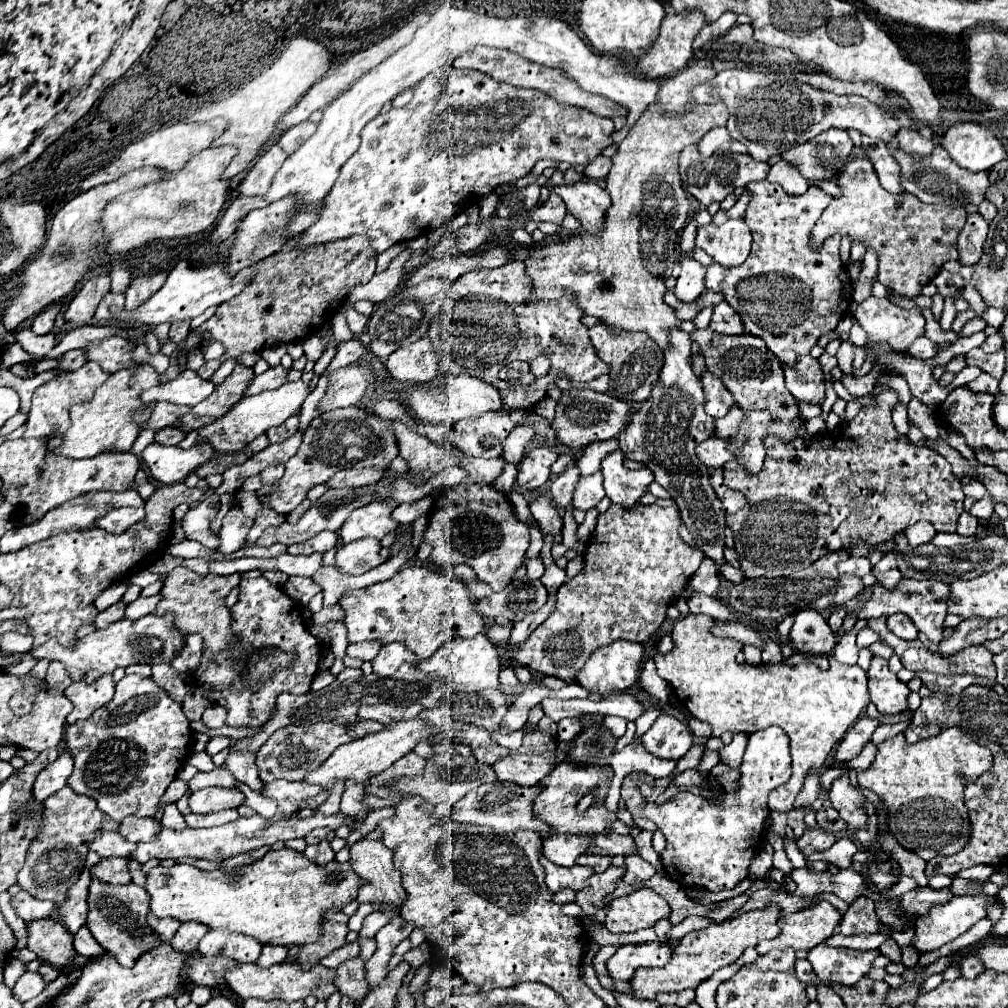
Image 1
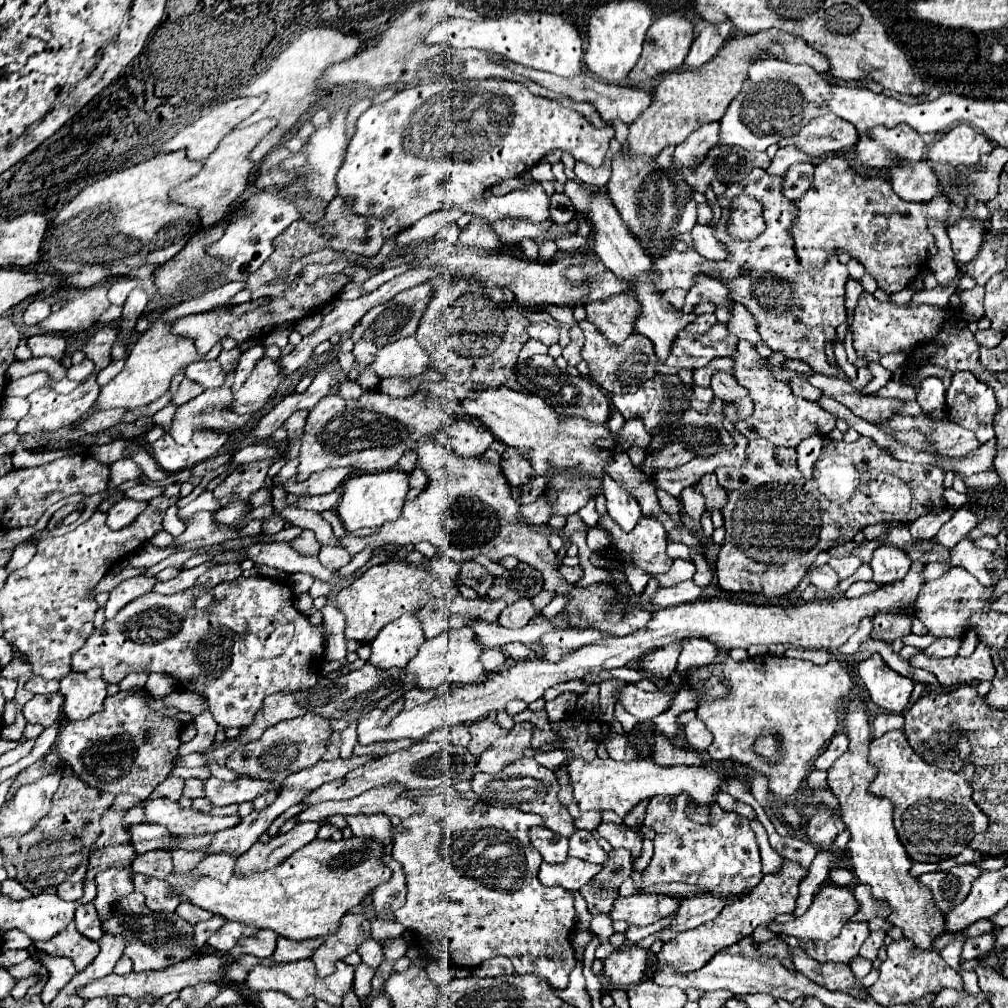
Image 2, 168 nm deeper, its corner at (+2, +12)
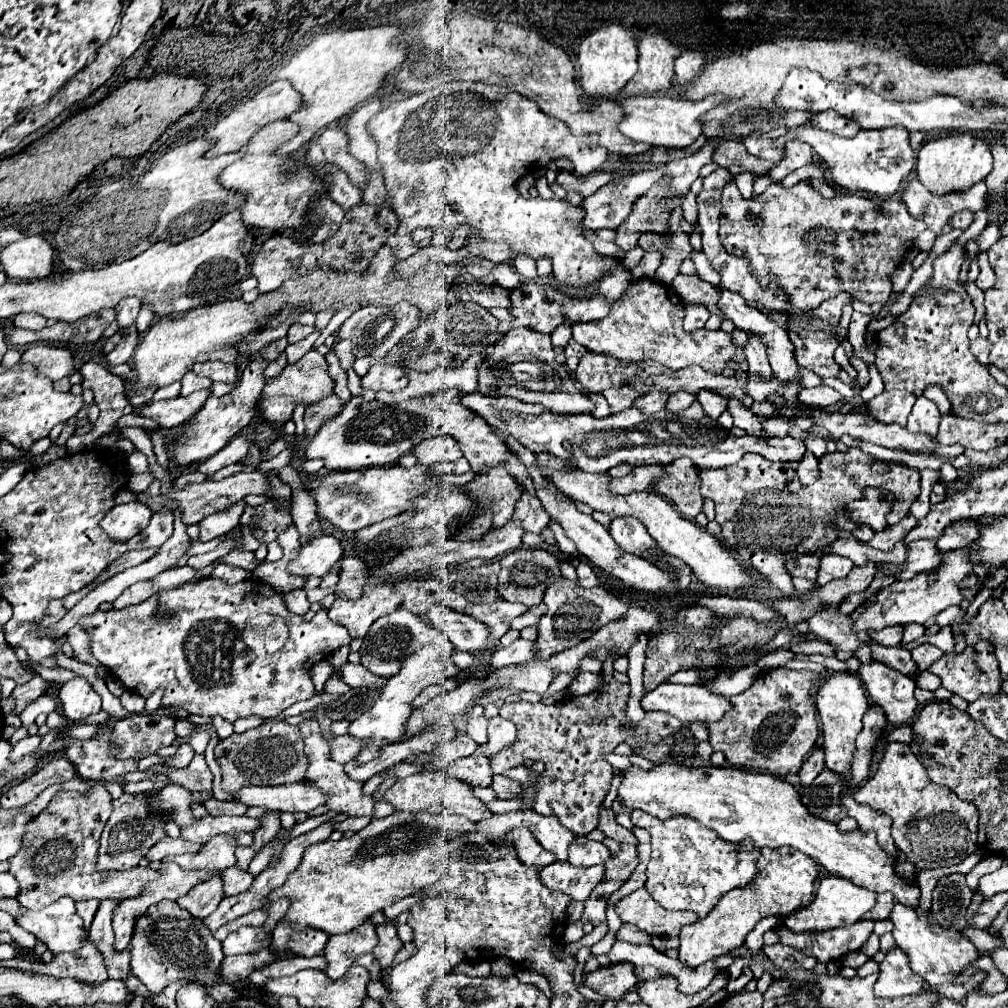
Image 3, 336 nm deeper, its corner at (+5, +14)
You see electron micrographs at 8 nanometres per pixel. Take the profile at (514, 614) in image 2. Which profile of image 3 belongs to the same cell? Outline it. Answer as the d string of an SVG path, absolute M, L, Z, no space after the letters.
M541 603L541 605L537 605L537 607L531 607L525 615L521 615L521 617L513 619L511 629L521 631L521 629L525 629L525 627L535 627L535 625L539 623L541 615L545 615L545 605L543 605L543 603Z

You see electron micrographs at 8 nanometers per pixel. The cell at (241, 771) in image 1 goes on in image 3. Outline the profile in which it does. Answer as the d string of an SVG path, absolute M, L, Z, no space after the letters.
M269 811L269 813L261 819L261 823L263 823L263 829L253 835L253 837L255 837L255 839L253 839L253 849L255 849L255 853L259 853L265 845L269 845L269 843L277 837L277 833L281 831L279 817L277 817L275 811Z

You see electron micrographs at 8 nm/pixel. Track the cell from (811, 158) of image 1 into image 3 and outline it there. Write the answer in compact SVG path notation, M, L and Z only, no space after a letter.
M835 111L815 113L807 123L817 127L817 129L831 131L831 133L835 133L839 137L855 137L859 133L859 129L861 129L861 125L857 125L857 121L853 121L849 117L841 117Z

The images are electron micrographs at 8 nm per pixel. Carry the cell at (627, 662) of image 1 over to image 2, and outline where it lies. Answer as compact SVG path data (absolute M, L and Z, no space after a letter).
M584 629L584 631L554 631L542 637L544 641L544 657L550 661L560 661L568 651L578 651L584 645L590 645L594 641L606 639L608 633L596 631L596 629Z

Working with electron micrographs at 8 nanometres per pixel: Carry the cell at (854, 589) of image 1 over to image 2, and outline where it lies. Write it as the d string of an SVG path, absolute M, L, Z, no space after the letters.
M822 565L822 567L818 567L818 569L812 571L810 583L816 585L820 591L832 591L832 589L840 583L840 579L838 579L838 575L832 571L830 565Z

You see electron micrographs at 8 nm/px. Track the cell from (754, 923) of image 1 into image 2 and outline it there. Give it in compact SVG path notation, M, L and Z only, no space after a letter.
M784 861L784 867L778 875L764 875L764 879L742 899L736 899L732 905L726 905L724 911L708 923L702 923L696 929L688 929L678 933L674 939L662 945L662 951L656 953L656 965L658 967L674 967L680 973L696 971L716 955L716 951L722 951L724 947L730 947L732 943L738 943L740 939L748 937L758 925L774 921L782 913L792 913L796 909L798 899L798 885L806 877L806 869L802 869L794 861Z

